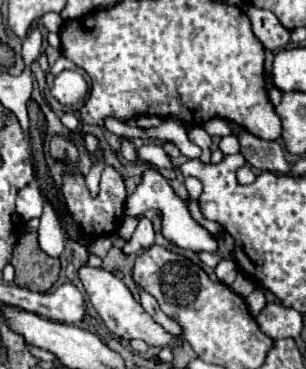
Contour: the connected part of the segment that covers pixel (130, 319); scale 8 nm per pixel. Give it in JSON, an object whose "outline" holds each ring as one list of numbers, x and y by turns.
{"outline":[[83,264,77,272,77,276,81,278,85,292,89,294,89,300,93,304,93,308,99,312,99,316,103,318,105,326,123,340,133,340,133,338,141,338,145,340,149,346,163,346,163,348,171,348,171,350,179,350,181,348,181,336,175,334,167,334,167,330,163,330,163,326,159,326,145,310,143,306,133,298,133,294,129,292,129,288,109,270,105,268,93,268,89,264]]}

